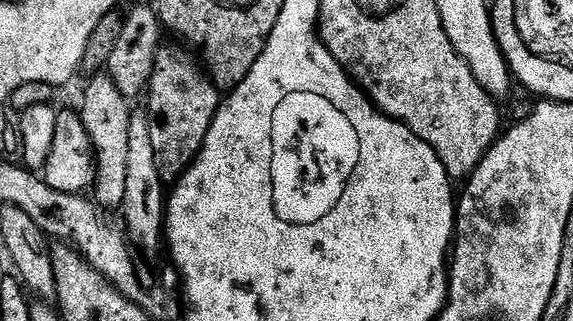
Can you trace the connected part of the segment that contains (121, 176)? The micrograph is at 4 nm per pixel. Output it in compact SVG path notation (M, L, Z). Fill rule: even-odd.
M108 73L94 74L88 81L79 113L93 144L95 173L91 194L102 208L120 208L127 192L127 134L131 132L131 116L134 111L129 107L130 99L119 92L115 80Z

